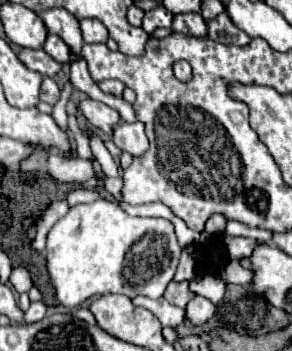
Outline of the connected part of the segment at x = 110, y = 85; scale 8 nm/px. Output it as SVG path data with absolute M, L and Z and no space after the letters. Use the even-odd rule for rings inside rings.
M106 79L106 81L100 81L98 85L100 85L100 89L102 89L102 91L106 91L106 93L112 93L112 95L116 95L116 97L122 97L124 83L114 81L114 79Z

